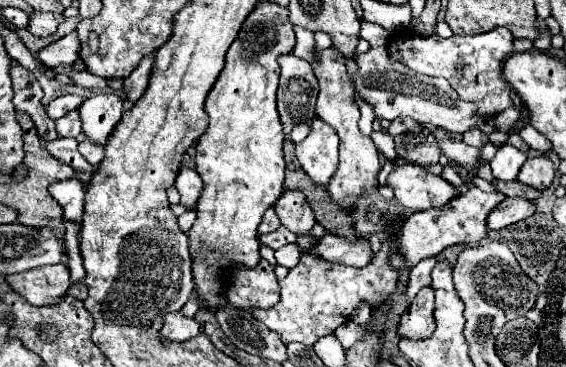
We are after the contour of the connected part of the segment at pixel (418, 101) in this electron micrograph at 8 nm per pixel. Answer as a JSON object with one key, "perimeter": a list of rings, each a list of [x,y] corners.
{"perimeter":[[[370,47],[366,53],[356,57],[356,63],[360,67],[354,77],[356,91],[366,103],[374,107],[374,113],[380,119],[394,121],[400,115],[408,115],[420,123],[438,125],[454,133],[464,133],[470,127],[480,127],[484,133],[494,131],[494,119],[478,117],[474,105],[462,101],[446,79],[418,75],[412,73],[412,69],[404,69],[404,65],[388,61],[386,47]]]}

